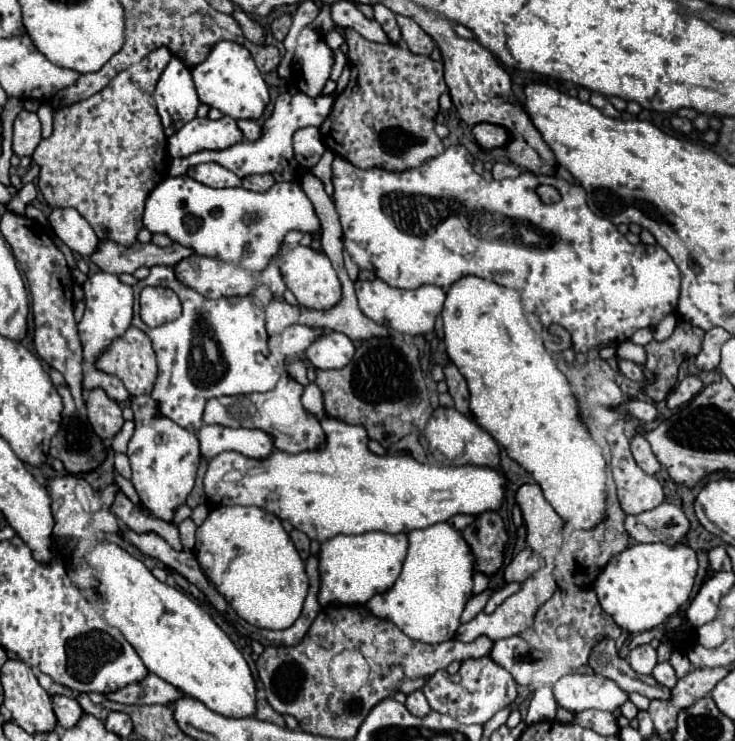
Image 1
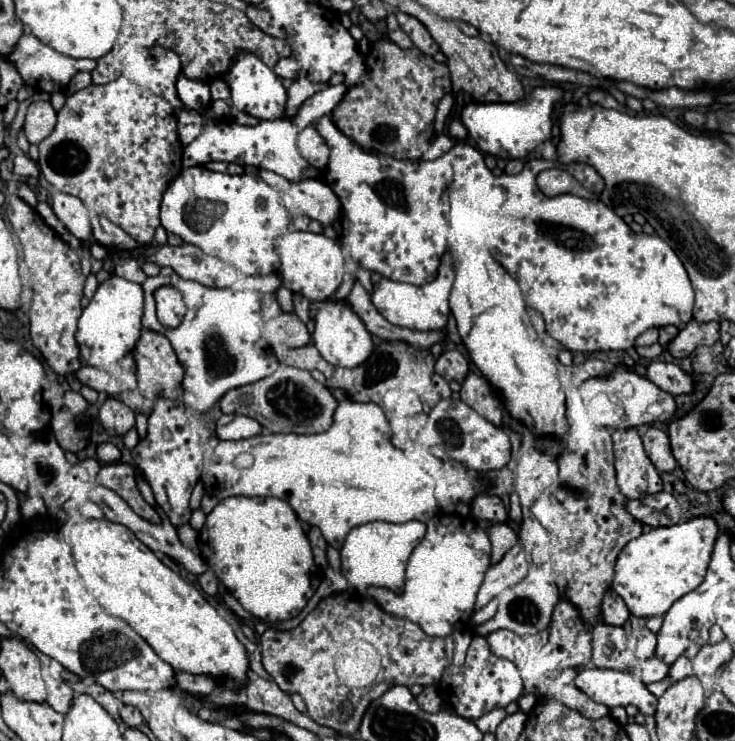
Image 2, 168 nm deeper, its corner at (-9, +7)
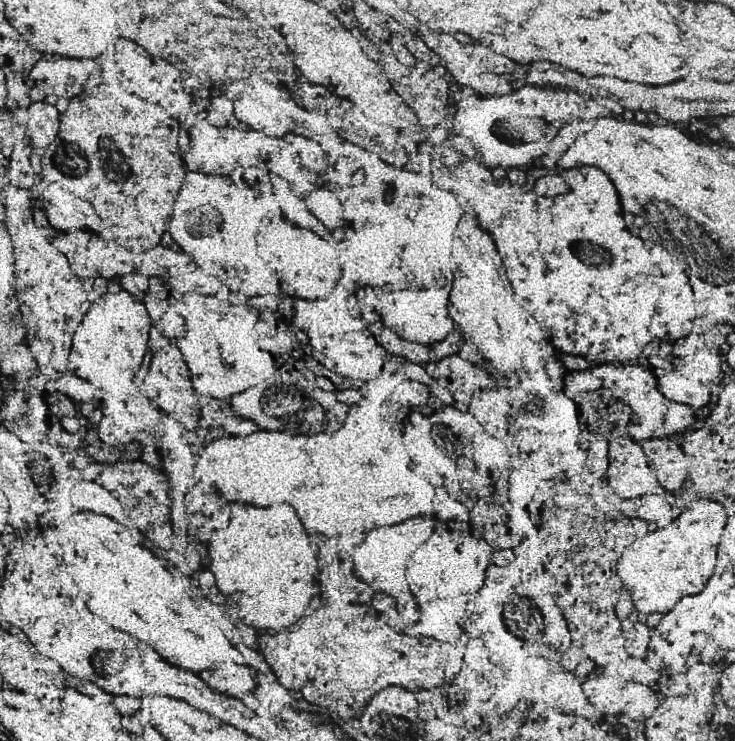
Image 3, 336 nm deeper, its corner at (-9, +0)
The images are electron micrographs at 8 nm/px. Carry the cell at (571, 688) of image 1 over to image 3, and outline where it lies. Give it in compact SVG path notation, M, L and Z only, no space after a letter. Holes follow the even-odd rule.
M586 677L584 695L602 715L626 715L634 721L646 721L656 707L662 703L662 691L624 681L624 679L604 679Z

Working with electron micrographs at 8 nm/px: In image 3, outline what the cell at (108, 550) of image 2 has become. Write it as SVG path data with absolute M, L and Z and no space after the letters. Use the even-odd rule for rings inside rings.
M78 513L58 529L58 539L62 545L62 561L66 565L68 577L76 583L88 609L98 619L104 619L104 623L140 639L140 643L148 643L148 647L152 647L158 655L164 655L168 663L176 663L176 667L184 667L192 673L208 671L226 659L224 635L210 625L190 595L160 565L160 559L146 549L144 537L137 529L122 527L114 519L102 515Z

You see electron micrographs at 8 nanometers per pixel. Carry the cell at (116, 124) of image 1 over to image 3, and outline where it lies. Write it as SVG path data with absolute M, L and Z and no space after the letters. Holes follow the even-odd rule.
M100 83L98 87L76 95L60 115L60 133L42 151L42 177L50 183L62 185L76 199L88 197L102 219L102 227L108 231L108 237L122 247L128 247L130 251L152 249L168 229L176 193L186 173L184 159L178 157L178 147L172 139L172 125L174 119L158 105L124 91L118 83Z

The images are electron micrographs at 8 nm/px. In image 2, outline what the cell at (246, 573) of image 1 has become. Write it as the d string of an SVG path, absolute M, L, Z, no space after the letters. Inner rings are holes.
M226 498L206 516L202 542L210 550L208 566L216 576L220 574L222 584L244 610L260 620L276 622L298 616L320 584L310 542L286 500Z

